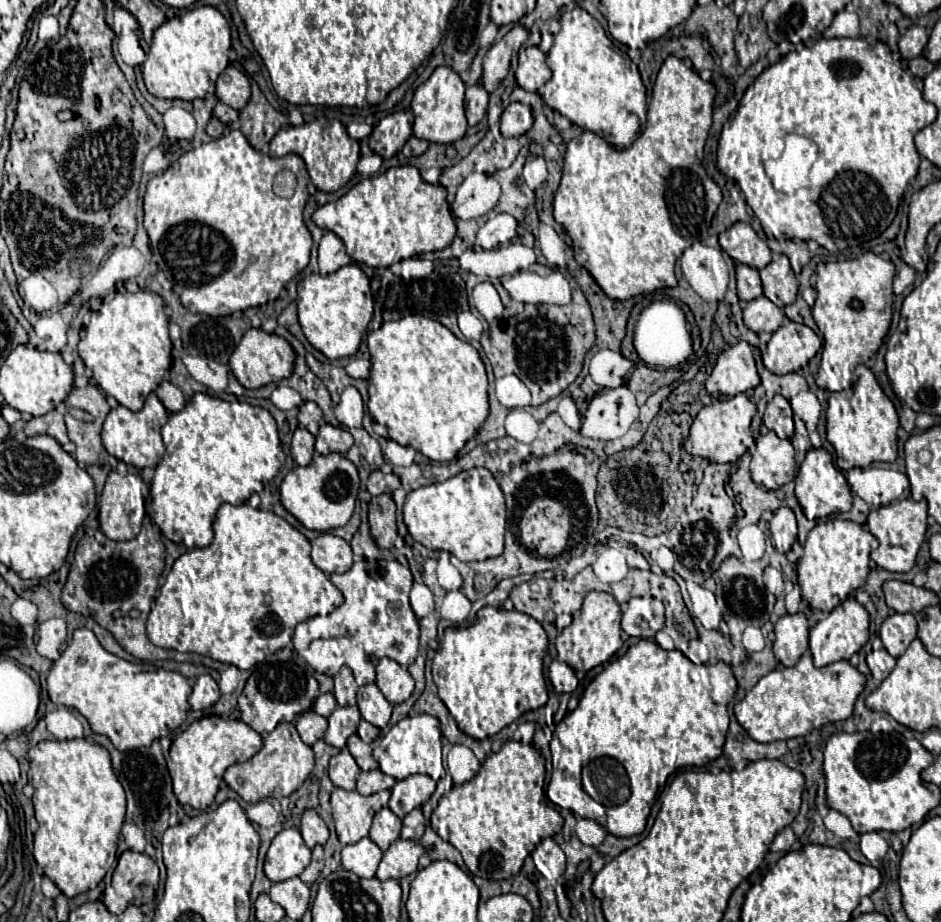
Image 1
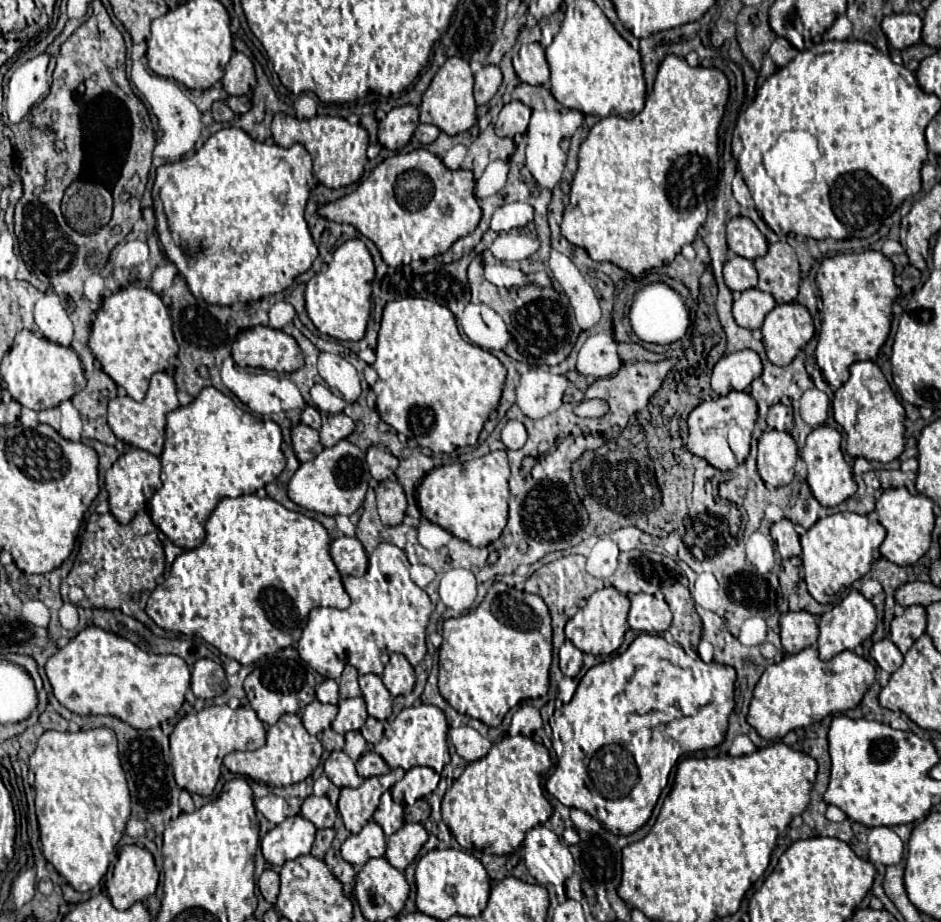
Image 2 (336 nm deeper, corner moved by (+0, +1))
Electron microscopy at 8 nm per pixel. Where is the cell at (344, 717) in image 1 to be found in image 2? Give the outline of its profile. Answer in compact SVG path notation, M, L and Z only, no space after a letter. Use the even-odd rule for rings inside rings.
M363 697L343 699L343 701L339 701L339 713L333 721L333 729L337 733L347 733L347 731L353 731L353 729L361 729L365 725L367 717L369 715L367 715Z

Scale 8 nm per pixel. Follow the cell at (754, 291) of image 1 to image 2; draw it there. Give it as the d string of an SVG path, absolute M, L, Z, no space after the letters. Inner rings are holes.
M733 255L729 261L725 261L723 277L727 287L735 293L757 287L757 271L753 267L753 261L739 255Z

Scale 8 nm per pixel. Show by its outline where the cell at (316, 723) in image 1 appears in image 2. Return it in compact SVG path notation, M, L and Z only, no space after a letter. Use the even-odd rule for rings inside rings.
M313 701L305 707L303 711L303 725L305 729L311 733L311 735L317 735L319 731L327 729L333 719L337 715L337 705L331 705L331 703L321 703L321 701Z

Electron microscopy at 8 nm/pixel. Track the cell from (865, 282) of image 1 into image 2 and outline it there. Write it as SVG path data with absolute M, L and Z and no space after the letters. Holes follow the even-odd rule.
M863 251L863 253L851 253L851 255L835 255L827 257L819 271L817 271L817 285L821 291L823 311L821 311L821 333L815 349L817 365L827 379L831 387L841 387L849 379L849 367L855 361L873 359L881 345L885 343L891 331L892 305L897 297L897 285L893 281L895 269L893 263L879 251Z

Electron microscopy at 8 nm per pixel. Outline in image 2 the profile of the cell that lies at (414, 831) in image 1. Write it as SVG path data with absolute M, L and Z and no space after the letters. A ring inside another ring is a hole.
M419 799L414 805L407 805L404 809L405 822L424 823L429 815L431 809L426 799Z

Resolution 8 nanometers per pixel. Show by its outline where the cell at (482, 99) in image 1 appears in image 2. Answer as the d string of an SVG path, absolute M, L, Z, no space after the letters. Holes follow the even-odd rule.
M485 65L475 75L475 101L479 105L485 105L497 93L501 81L503 81L501 69L497 65Z

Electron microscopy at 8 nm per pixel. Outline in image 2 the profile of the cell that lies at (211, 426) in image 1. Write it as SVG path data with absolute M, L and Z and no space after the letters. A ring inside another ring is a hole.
M205 387L189 405L179 407L167 415L167 439L161 453L161 481L163 487L149 501L151 521L181 549L195 549L205 539L205 521L225 497L239 497L255 493L267 483L275 481L285 469L286 458L281 451L281 429L267 417L255 417L239 409L231 397L215 387Z

